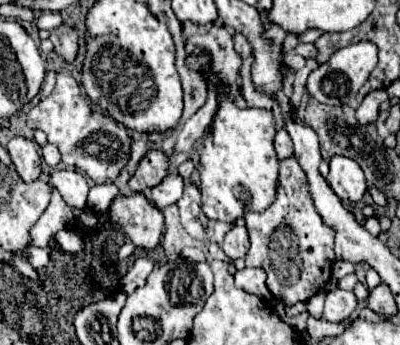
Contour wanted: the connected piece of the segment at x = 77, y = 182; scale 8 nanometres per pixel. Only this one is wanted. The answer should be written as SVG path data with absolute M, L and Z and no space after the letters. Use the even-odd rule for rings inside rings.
M55 170L51 174L41 174L41 178L53 186L55 190L59 190L61 198L65 200L65 204L69 208L85 208L87 206L87 192L89 186L85 182L85 178L81 174L77 174L75 170Z

